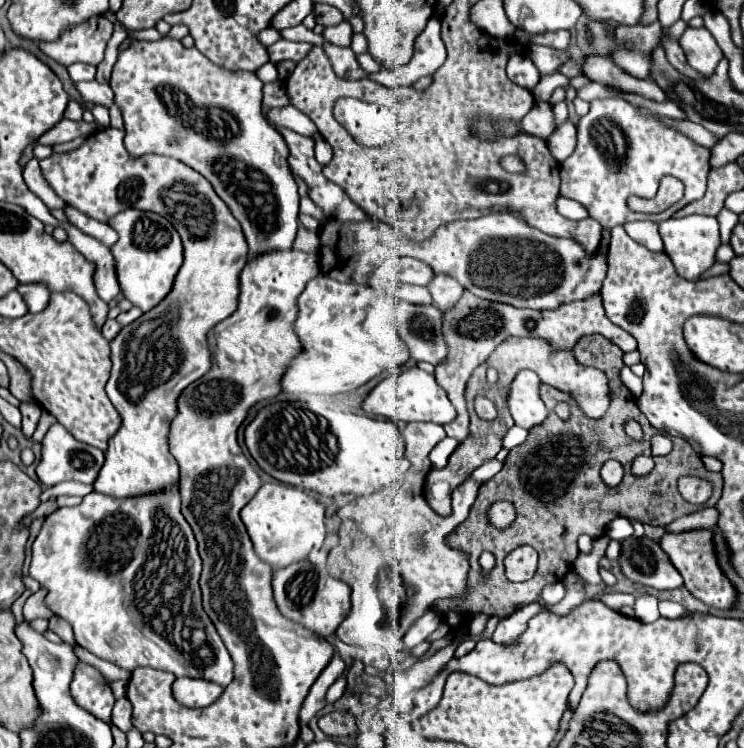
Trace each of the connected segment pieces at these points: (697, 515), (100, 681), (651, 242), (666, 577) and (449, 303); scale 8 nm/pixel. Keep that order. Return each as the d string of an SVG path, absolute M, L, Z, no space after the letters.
M715 507L704 508L691 514L686 514L672 524L666 526L670 532L684 532L684 530L698 530L713 528L717 524L719 512Z
M80 664L70 684L70 694L78 706L92 712L100 720L110 722L114 696L112 690L108 688L106 678L96 668L88 664Z
M630 222L630 224L624 224L624 230L628 232L628 236L632 240L646 246L648 250L664 252L664 244L662 244L662 238L658 234L658 224L654 224L654 222Z
M630 536L622 540L618 564L622 574L632 582L656 590L674 590L682 586L682 576L670 562L668 554L660 548L660 542L648 536Z
M434 274L434 278L426 288L432 294L432 304L440 310L452 308L464 290L452 276L446 276L446 274Z

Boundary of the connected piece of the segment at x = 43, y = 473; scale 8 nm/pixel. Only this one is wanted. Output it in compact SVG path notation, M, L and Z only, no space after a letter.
M56 422L50 426L50 430L46 432L46 436L42 440L42 460L35 471L38 480L44 486L54 486L54 484L64 482L64 480L78 480L84 484L92 484L96 480L102 464L104 464L102 450L88 446L88 444L82 444L80 440L70 436L70 432L66 432L66 428L62 428L62 424Z

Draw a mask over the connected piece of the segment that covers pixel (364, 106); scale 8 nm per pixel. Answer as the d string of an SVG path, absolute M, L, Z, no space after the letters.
M342 98L334 106L334 118L366 146L388 144L386 136L386 110L356 98Z

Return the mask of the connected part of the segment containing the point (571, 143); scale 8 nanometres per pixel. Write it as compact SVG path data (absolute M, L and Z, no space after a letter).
M568 118L546 140L552 156L558 162L563 162L575 150L576 134L576 126Z

